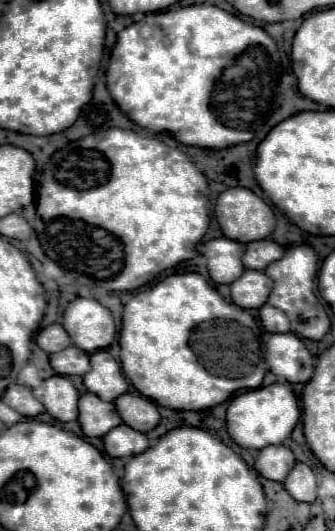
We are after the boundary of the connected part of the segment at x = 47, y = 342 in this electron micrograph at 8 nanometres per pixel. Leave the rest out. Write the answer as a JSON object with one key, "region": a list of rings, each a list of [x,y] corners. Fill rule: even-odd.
{"region":[[[53,323],[45,329],[41,329],[35,337],[35,343],[45,351],[45,353],[57,353],[57,351],[63,351],[71,345],[71,339],[67,335],[67,331],[59,325],[59,323]]]}

